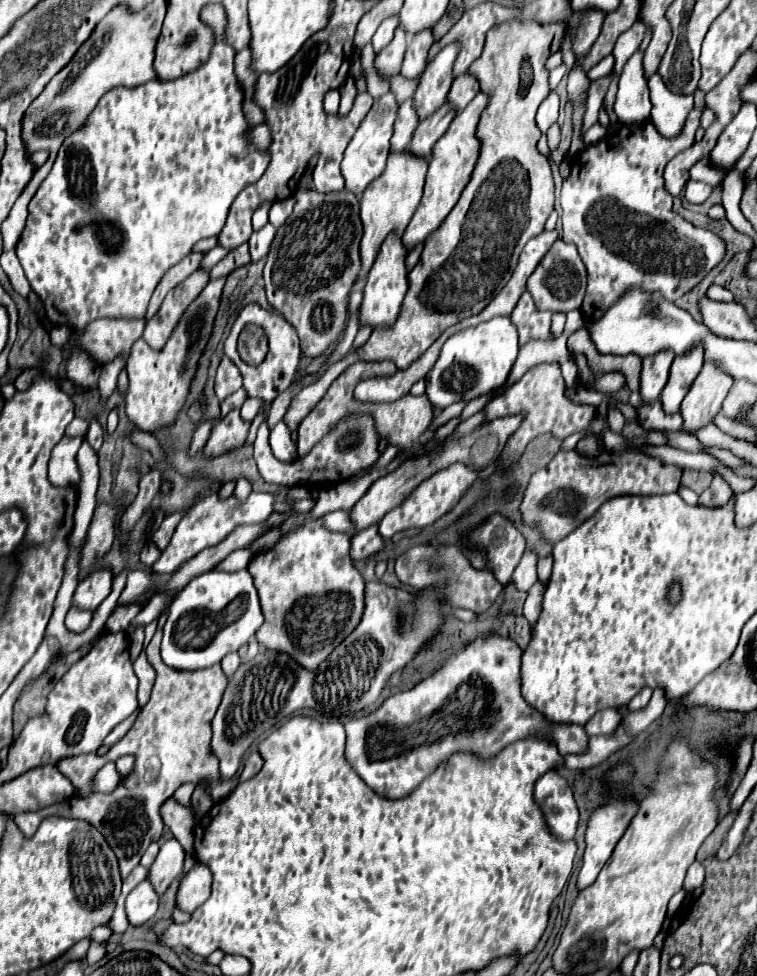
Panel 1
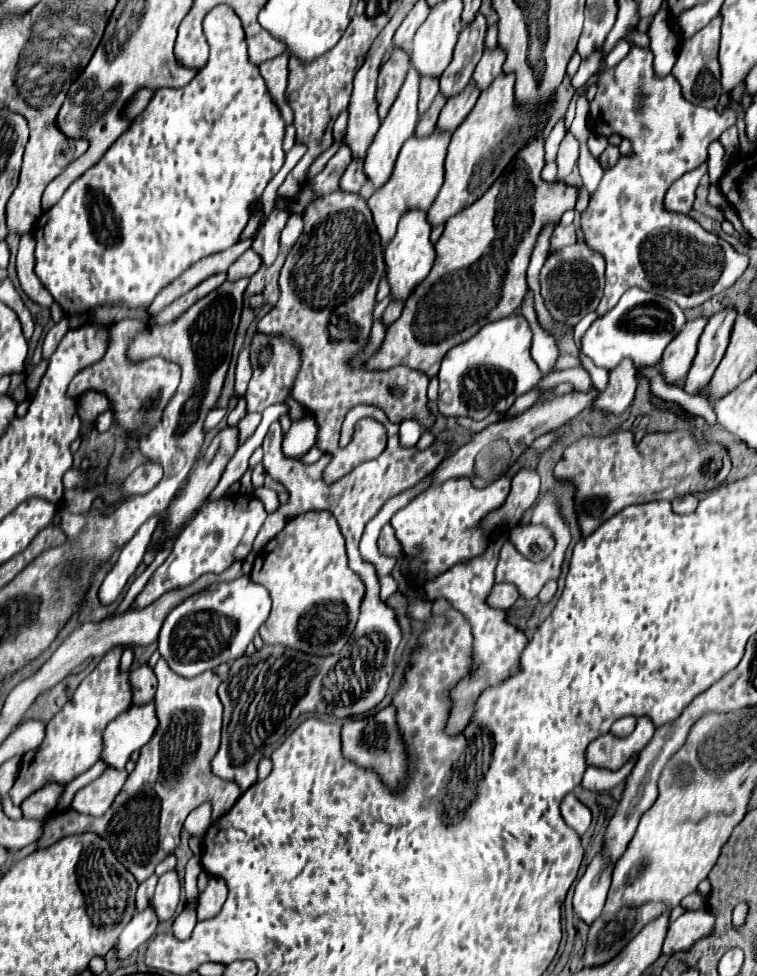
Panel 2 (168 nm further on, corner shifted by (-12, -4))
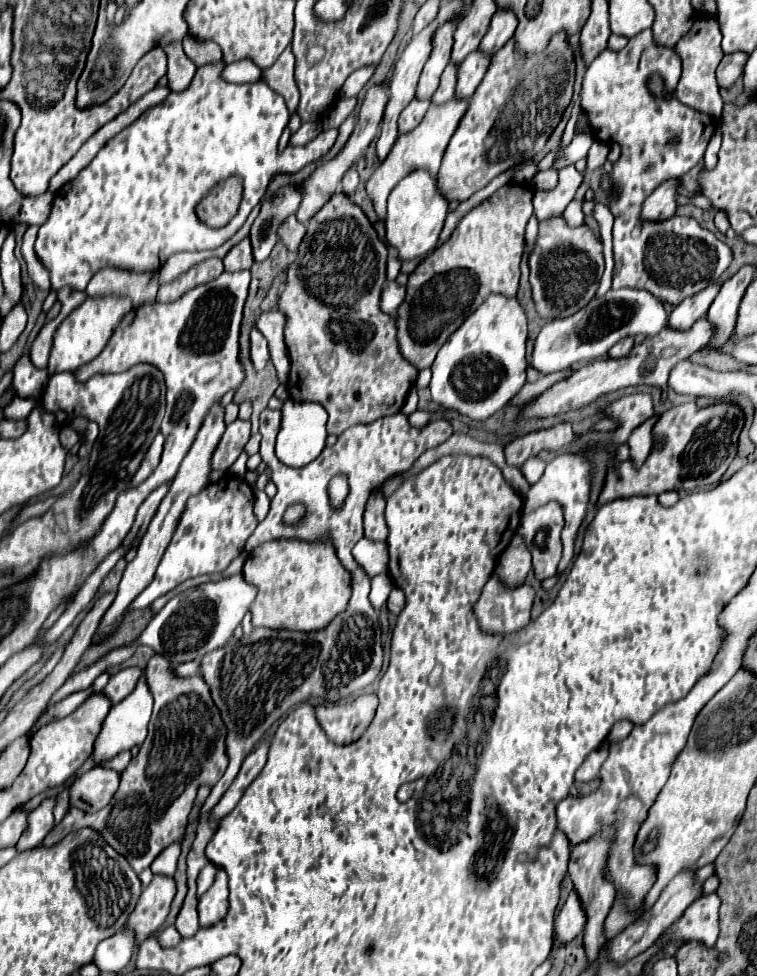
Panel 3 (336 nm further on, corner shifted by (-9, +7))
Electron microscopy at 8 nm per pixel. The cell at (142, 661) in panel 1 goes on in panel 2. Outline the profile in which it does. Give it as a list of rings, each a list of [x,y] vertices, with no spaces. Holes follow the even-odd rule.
[[[141,665],[129,675],[129,685],[133,689],[133,705],[145,705],[153,701],[155,689],[157,689],[157,677],[153,675],[153,669],[149,665]]]

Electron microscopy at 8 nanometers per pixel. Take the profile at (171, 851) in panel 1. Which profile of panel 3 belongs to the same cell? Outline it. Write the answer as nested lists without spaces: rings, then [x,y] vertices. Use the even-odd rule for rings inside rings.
[[[156,874],[148,888],[142,890],[138,904],[126,922],[136,932],[138,942],[146,940],[152,932],[156,932],[164,924],[174,894],[176,882],[172,876],[164,874]]]

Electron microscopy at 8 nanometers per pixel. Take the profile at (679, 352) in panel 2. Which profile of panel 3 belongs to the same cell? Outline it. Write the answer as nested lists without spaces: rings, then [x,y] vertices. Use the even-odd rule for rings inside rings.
[[[712,284],[712,286],[708,286],[706,290],[698,292],[698,296],[686,298],[682,304],[678,304],[678,306],[672,310],[670,320],[668,320],[668,326],[672,326],[672,328],[682,328],[682,330],[692,328],[692,324],[694,324],[698,318],[706,316],[706,312],[708,312],[712,300],[716,298],[718,290],[720,290],[720,286],[714,286],[714,284]]]

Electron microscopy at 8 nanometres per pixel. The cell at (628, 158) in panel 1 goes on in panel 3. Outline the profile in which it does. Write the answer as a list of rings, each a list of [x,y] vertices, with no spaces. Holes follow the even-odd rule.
[[[644,30],[638,36],[630,38],[626,48],[620,52],[604,50],[600,52],[590,68],[586,70],[584,82],[582,82],[582,110],[588,114],[588,122],[592,126],[594,138],[602,142],[618,142],[622,148],[620,158],[612,164],[610,174],[602,174],[602,190],[610,196],[610,212],[614,214],[614,274],[612,274],[612,288],[644,288],[652,292],[654,296],[662,298],[670,304],[680,304],[684,298],[694,296],[714,284],[730,266],[734,254],[732,250],[714,236],[708,228],[700,226],[698,220],[688,216],[672,216],[670,220],[652,222],[640,216],[642,202],[654,188],[658,188],[662,182],[684,176],[690,168],[694,168],[706,150],[706,144],[716,130],[716,122],[712,116],[706,116],[704,112],[696,112],[694,108],[686,108],[676,96],[676,84],[680,80],[680,58],[672,48],[658,48],[652,38],[652,30]],[[652,74],[660,74],[668,94],[666,96],[654,96],[648,88],[648,78]],[[678,136],[678,144],[670,144],[670,140]]]

